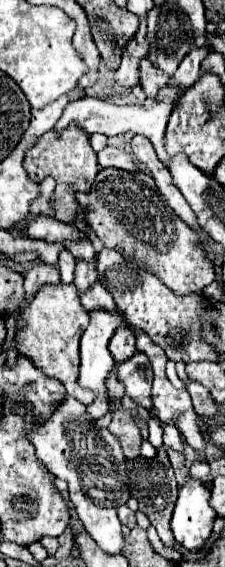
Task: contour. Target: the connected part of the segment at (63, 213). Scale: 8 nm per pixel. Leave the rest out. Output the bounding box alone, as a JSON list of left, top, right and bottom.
[23,126,99,236]

